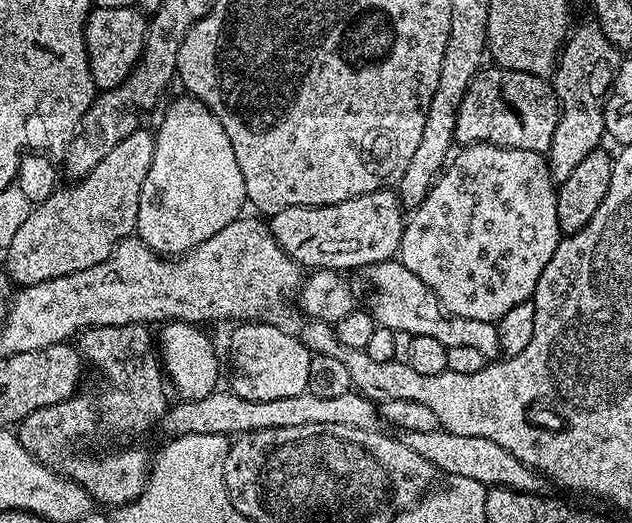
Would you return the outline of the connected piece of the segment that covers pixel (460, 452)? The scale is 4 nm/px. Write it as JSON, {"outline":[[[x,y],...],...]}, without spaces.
{"outline":[[[444,428],[437,430],[415,430],[402,433],[402,442],[409,446],[425,462],[435,465],[440,473],[447,472],[450,477],[461,476],[463,478],[473,478],[487,487],[505,487],[515,489],[518,492],[538,492],[542,493],[547,486],[546,479],[539,472],[533,471],[525,466],[513,454],[498,446],[497,442],[492,442],[489,438],[473,438],[472,436],[462,436],[445,431]]]}

